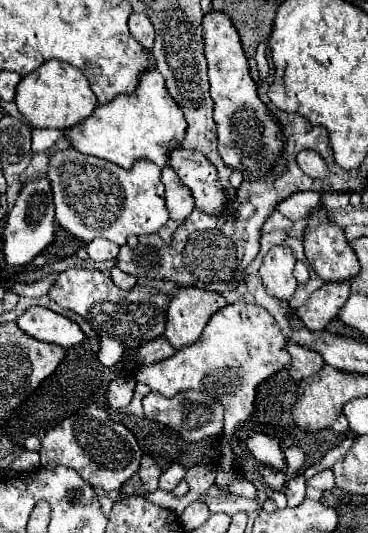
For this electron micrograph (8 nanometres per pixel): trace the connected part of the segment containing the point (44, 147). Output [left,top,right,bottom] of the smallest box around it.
[32,129,66,153]

